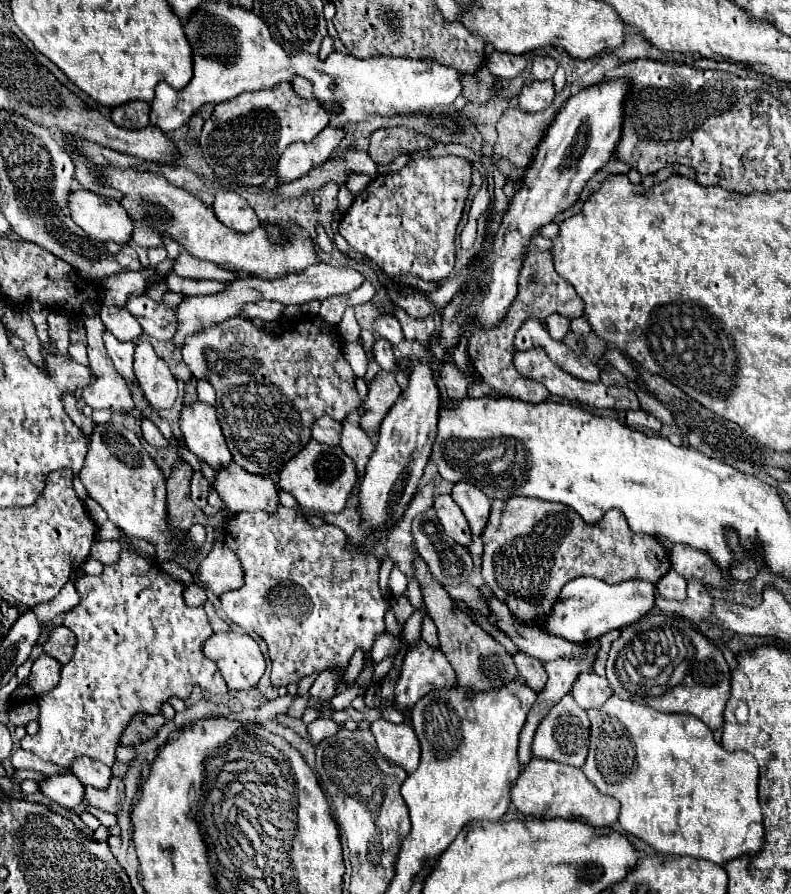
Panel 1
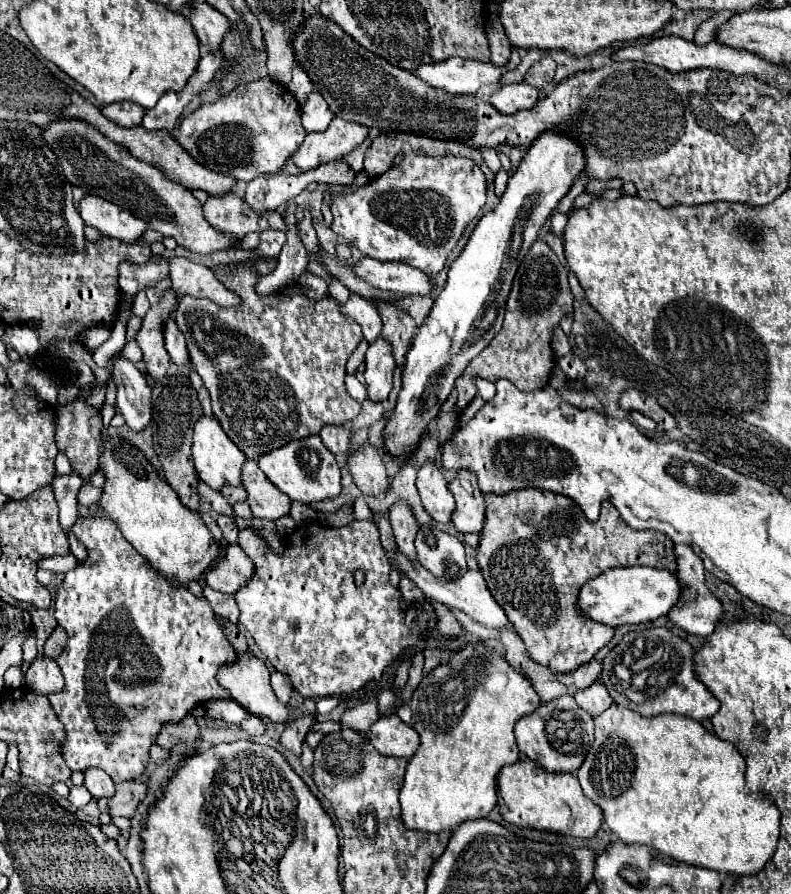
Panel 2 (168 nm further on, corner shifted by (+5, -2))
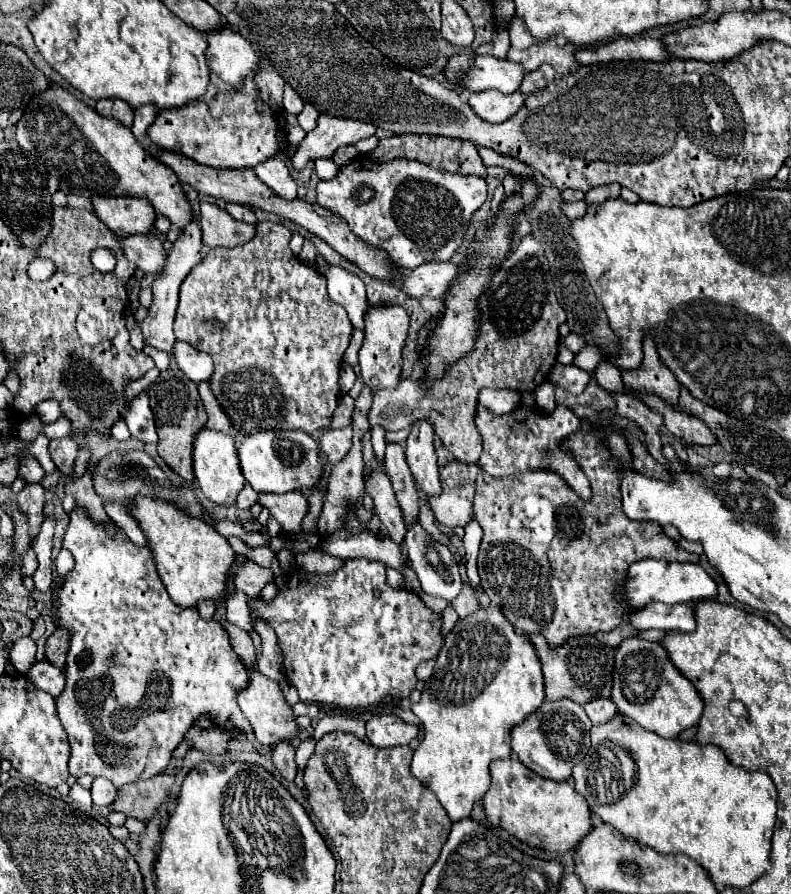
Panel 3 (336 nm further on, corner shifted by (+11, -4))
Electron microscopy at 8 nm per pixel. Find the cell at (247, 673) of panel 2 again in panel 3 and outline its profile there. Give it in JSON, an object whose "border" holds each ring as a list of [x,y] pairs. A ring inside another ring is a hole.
{"border":[[[248,669],[248,685],[238,691],[236,701],[238,701],[244,717],[250,721],[256,739],[262,745],[274,745],[278,741],[288,741],[288,739],[292,739],[300,731],[300,727],[294,721],[294,713],[286,705],[284,695],[282,695],[278,683],[268,679],[266,675],[262,675],[256,669]]]}

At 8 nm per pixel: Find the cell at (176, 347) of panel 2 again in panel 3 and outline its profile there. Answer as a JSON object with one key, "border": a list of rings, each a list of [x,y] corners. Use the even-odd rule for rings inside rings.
{"border":[[[176,341],[174,345],[174,359],[178,363],[178,369],[194,383],[210,381],[212,377],[212,359],[206,353],[196,351],[192,345],[184,341]]]}

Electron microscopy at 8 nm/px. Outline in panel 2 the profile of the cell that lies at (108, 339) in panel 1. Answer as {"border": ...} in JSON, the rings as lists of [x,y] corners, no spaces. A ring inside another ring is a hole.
{"border":[[[114,359],[114,377],[116,377],[116,385],[118,385],[118,397],[116,397],[116,405],[122,411],[126,425],[132,431],[144,431],[152,419],[152,389],[146,385],[142,373],[134,367],[132,361],[128,359]]]}

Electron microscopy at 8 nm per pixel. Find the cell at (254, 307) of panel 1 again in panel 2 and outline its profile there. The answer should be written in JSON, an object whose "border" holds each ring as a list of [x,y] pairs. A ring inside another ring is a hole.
{"border":[[[170,257],[164,259],[164,263],[170,267],[170,281],[172,287],[180,293],[192,293],[194,297],[208,297],[214,303],[222,305],[222,307],[236,307],[240,305],[240,297],[234,295],[232,291],[228,291],[214,275],[212,271],[202,265],[196,263],[188,257]]]}

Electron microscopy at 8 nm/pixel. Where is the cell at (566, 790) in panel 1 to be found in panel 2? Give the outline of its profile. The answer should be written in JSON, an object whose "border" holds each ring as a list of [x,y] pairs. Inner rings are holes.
{"border":[[[520,759],[500,769],[498,797],[504,803],[504,809],[500,809],[504,819],[516,827],[590,839],[602,823],[600,807],[586,799],[574,773],[548,773],[530,759]]]}

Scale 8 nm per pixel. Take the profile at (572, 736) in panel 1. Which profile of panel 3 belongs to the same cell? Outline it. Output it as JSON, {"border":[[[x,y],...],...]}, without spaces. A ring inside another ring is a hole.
{"border":[[[558,699],[552,703],[544,701],[532,715],[526,717],[526,721],[512,729],[512,751],[530,771],[538,773],[540,777],[566,781],[572,775],[572,767],[588,753],[590,727],[592,723],[582,705],[570,699]]]}

